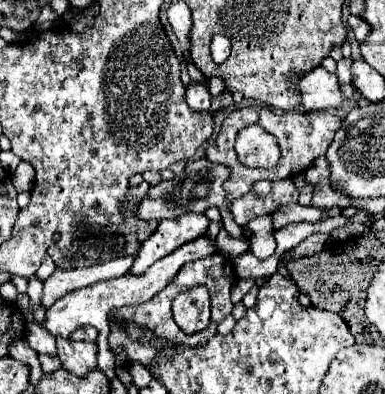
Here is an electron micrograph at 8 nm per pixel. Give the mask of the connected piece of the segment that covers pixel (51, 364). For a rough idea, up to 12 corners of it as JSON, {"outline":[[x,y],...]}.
{"outline":[[40,354],[44,374],[52,374],[62,368],[58,356]]}

